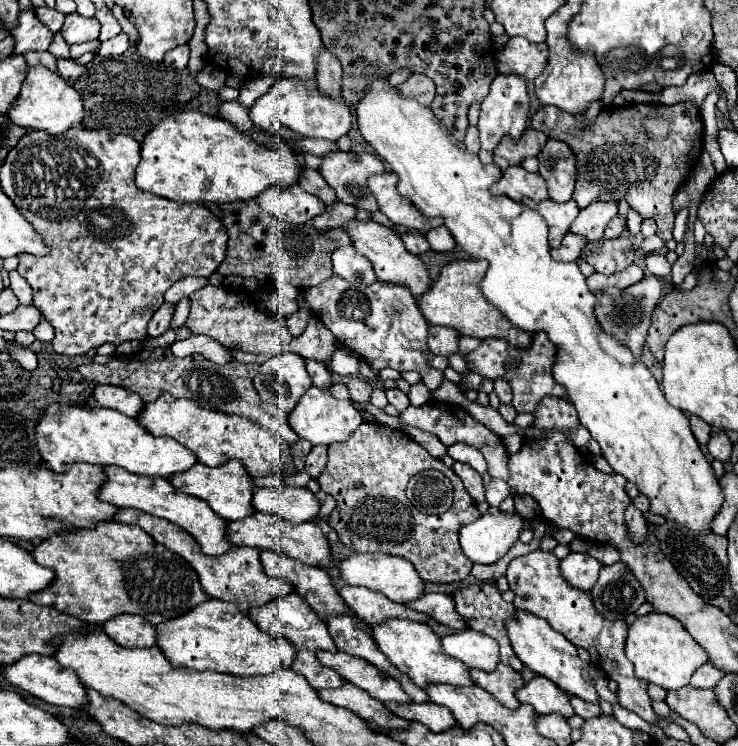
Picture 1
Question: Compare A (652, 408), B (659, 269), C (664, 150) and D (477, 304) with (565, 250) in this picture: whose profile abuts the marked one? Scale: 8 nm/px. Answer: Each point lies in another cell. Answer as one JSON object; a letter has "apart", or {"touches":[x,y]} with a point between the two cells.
{"A":{"touches":[559,261]},"B":"apart","C":"apart","D":"apart"}

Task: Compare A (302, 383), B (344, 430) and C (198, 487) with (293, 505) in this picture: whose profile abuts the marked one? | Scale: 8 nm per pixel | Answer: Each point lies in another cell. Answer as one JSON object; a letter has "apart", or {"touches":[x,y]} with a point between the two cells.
{"A":"apart","B":"apart","C":{"touches":[251,500]}}

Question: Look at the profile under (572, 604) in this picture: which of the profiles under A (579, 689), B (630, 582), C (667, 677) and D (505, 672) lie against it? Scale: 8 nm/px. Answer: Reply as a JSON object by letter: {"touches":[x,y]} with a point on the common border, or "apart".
{"A":{"touches":[550,625]},"B":{"touches":[600,612]},"C":{"touches":[631,661]},"D":"apart"}

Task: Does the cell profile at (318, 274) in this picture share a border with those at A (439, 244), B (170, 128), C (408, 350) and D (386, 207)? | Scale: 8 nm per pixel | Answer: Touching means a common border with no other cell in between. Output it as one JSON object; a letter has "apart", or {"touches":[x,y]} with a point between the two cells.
{"A":"apart","B":{"touches":[237,202]},"C":{"touches":[319,283]},"D":"apart"}

